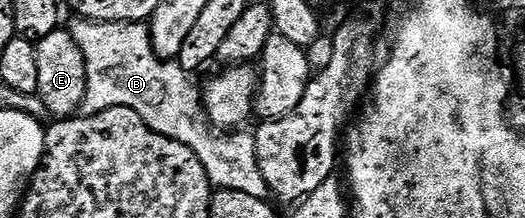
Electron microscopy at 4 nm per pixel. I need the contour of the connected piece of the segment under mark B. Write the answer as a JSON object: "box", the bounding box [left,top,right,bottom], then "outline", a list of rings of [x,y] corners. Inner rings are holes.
{"box":[66,17,270,200],"outline":[[[74,17],[74,20],[72,20],[69,25],[66,25],[66,30],[71,36],[72,40],[75,41],[77,47],[79,47],[84,59],[86,71],[86,91],[81,105],[81,112],[85,116],[101,113],[104,110],[109,110],[110,107],[126,107],[128,110],[134,111],[142,119],[143,123],[145,123],[146,126],[150,127],[150,129],[153,130],[156,134],[161,134],[163,137],[172,138],[176,142],[180,142],[184,146],[190,147],[190,149],[198,155],[199,161],[202,163],[204,169],[207,171],[208,181],[211,182],[211,184],[215,188],[236,190],[239,193],[250,195],[251,198],[258,198],[260,200],[267,200],[269,198],[270,194],[268,192],[268,185],[261,177],[260,168],[257,167],[255,136],[251,132],[240,133],[244,131],[234,131],[231,132],[229,135],[216,135],[220,137],[213,137],[213,130],[204,118],[202,93],[199,89],[199,86],[195,86],[191,82],[192,79],[187,74],[185,74],[184,69],[177,65],[175,62],[160,60],[156,56],[155,51],[153,51],[150,29],[147,24],[139,22],[127,23],[124,21],[89,22],[87,18]]]}

